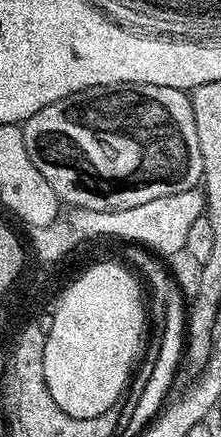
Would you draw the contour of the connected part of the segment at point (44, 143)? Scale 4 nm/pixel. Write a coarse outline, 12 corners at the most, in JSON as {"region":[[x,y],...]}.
{"region":[[98,85],[22,122],[64,206],[203,180],[191,98]]}

